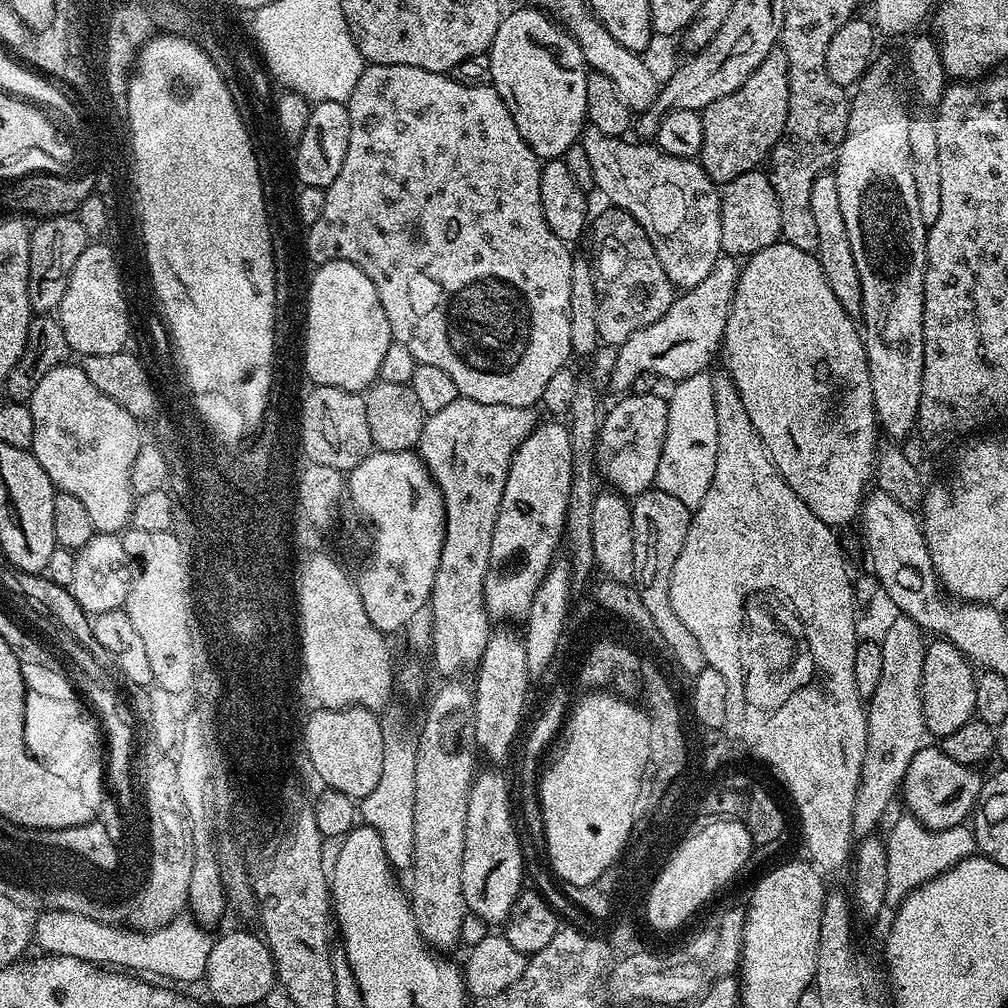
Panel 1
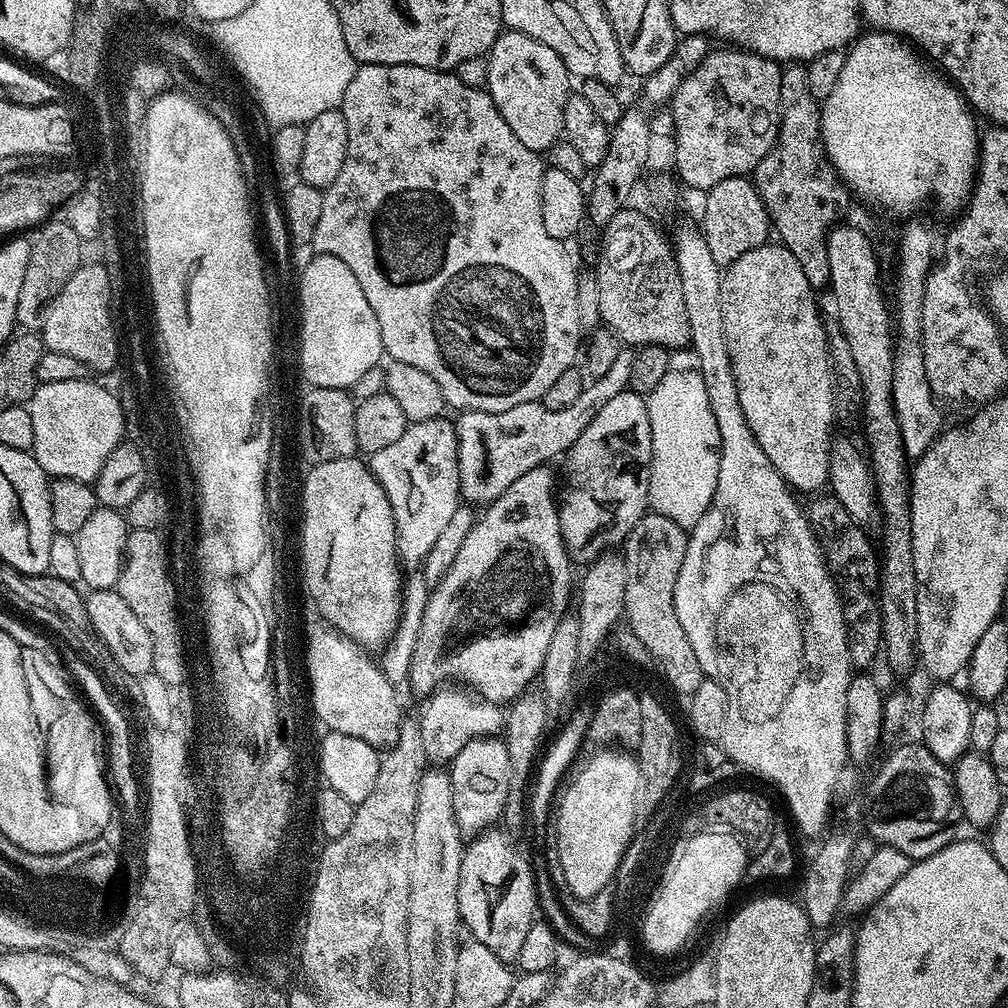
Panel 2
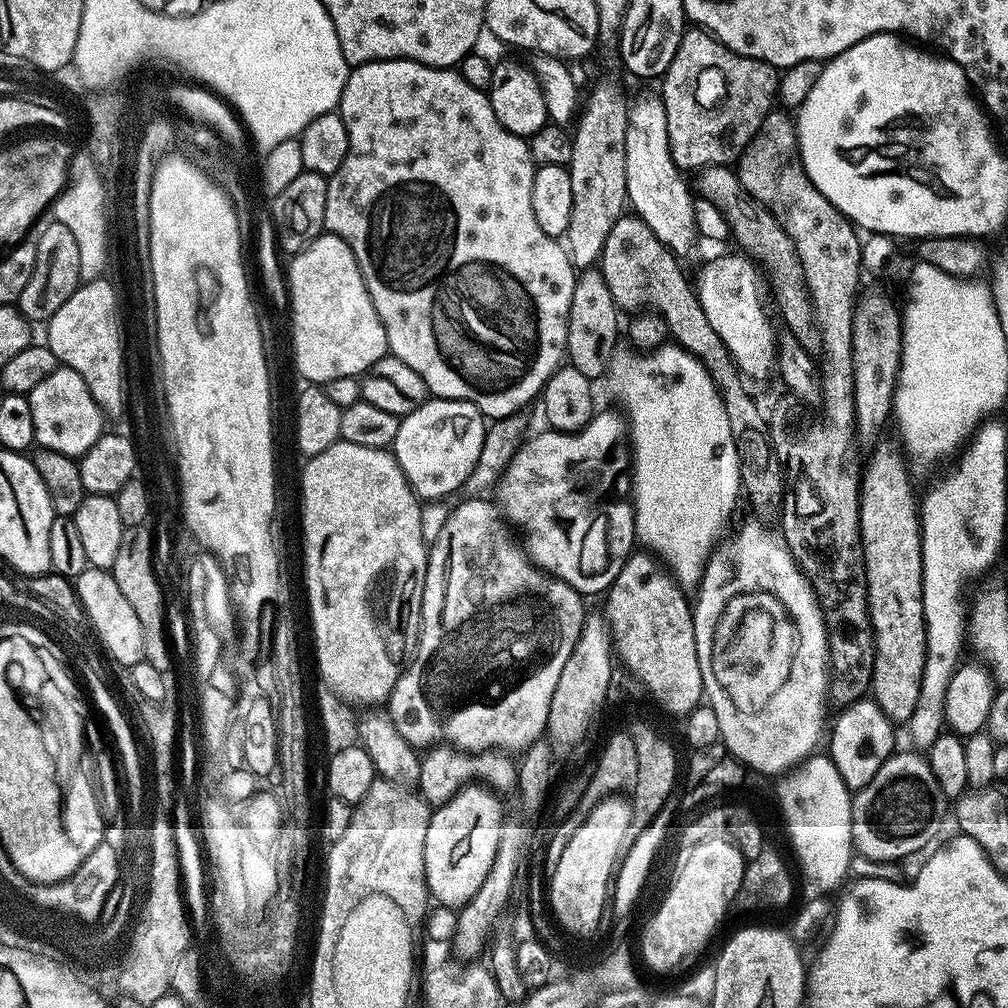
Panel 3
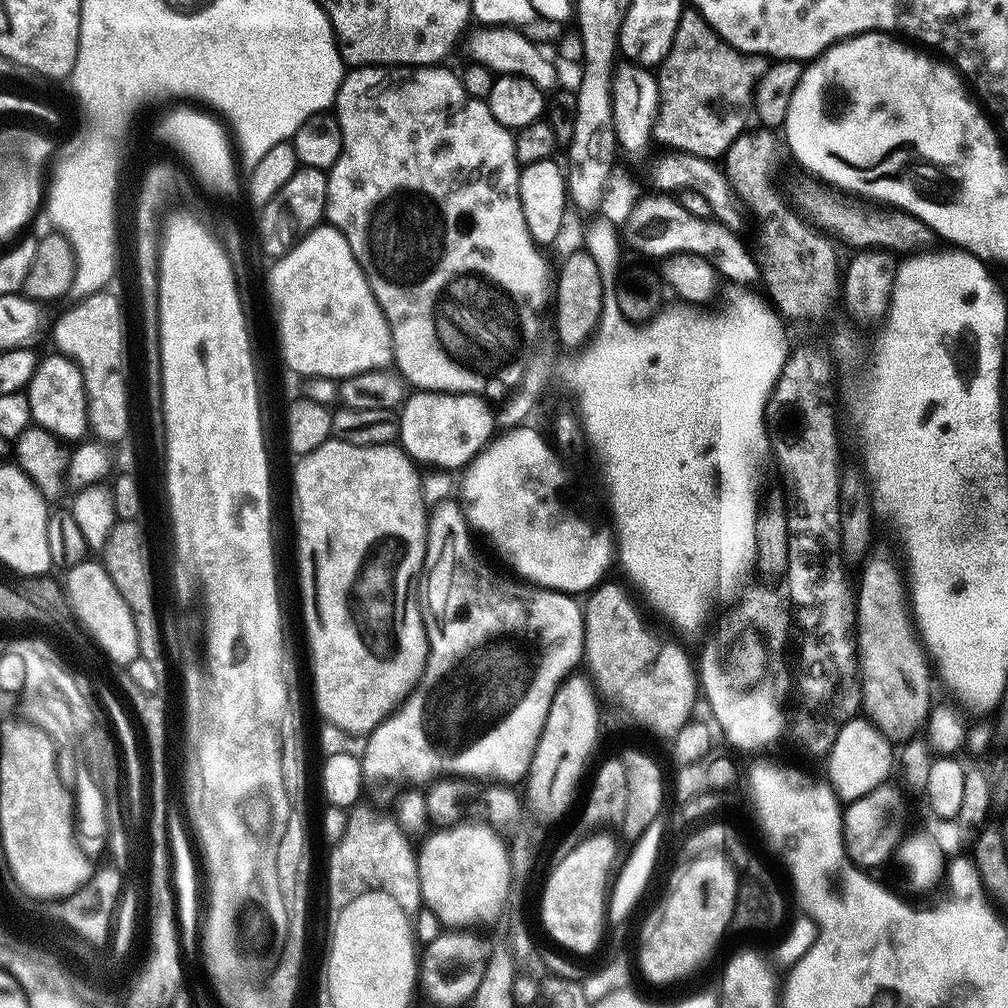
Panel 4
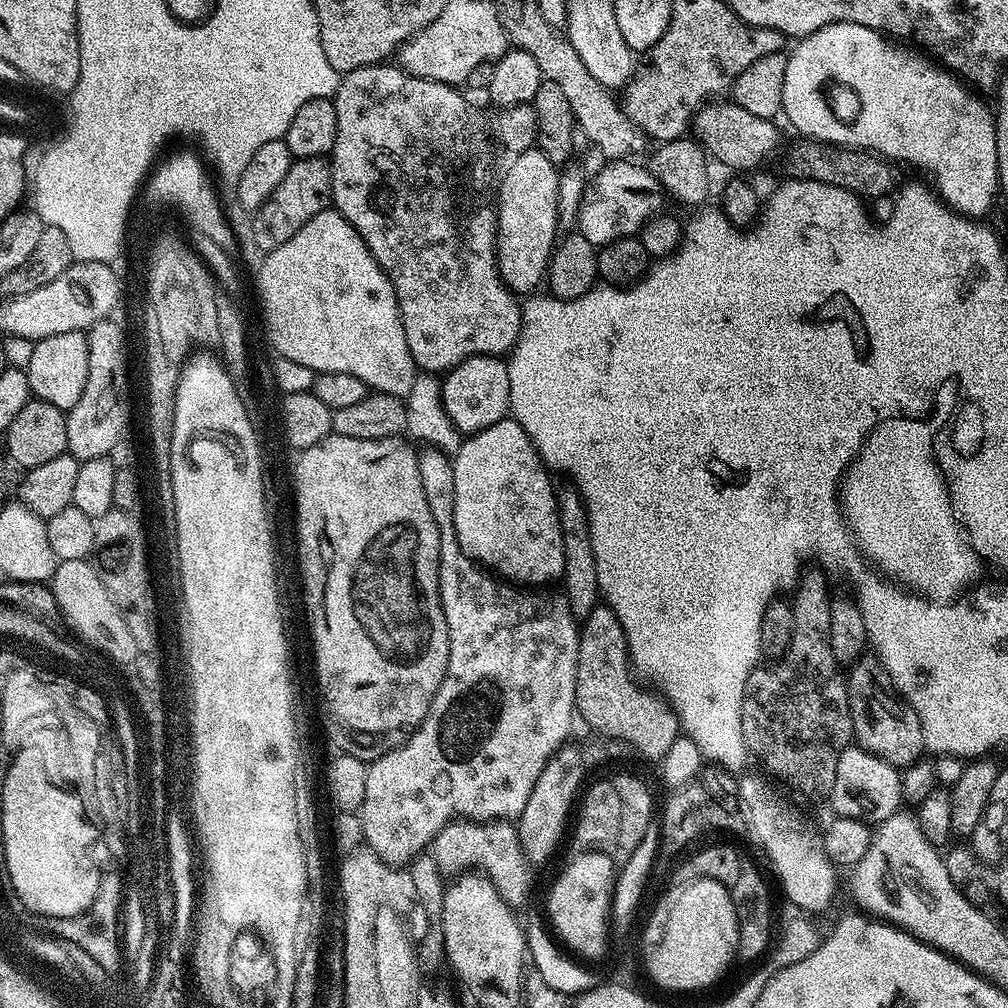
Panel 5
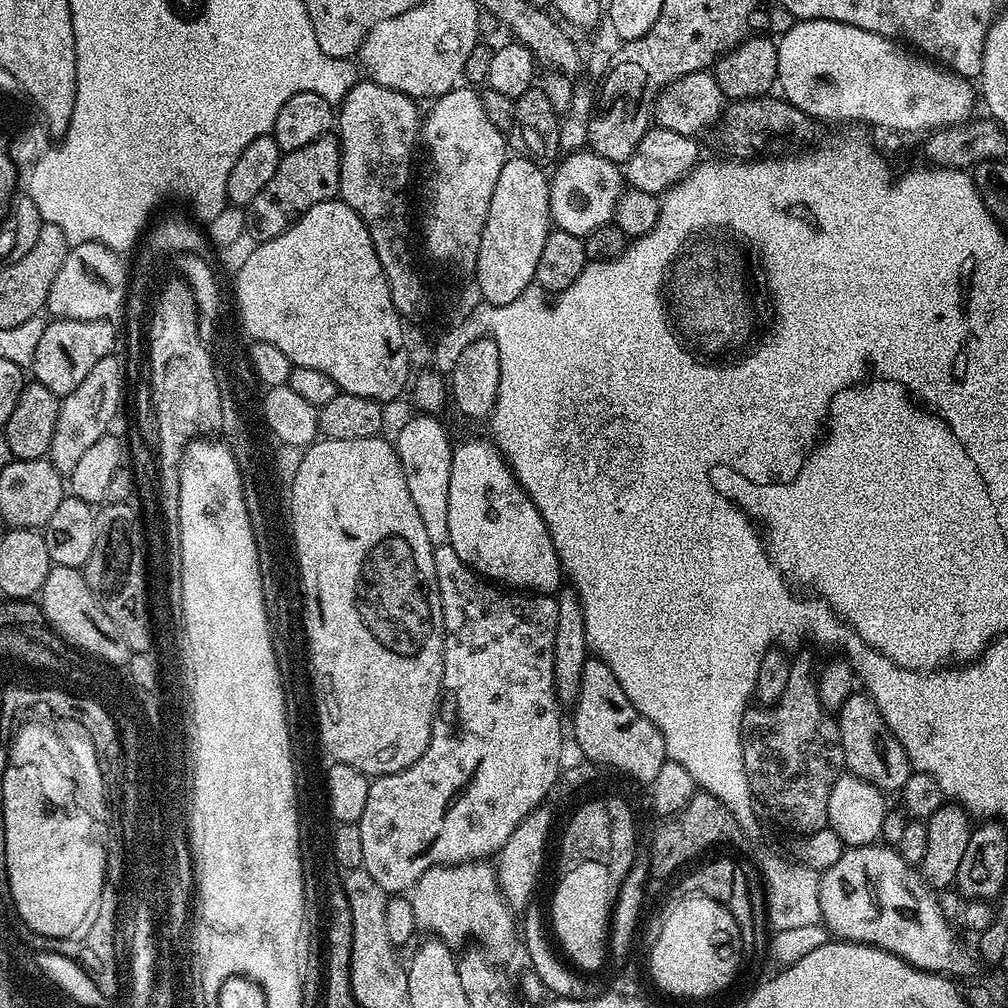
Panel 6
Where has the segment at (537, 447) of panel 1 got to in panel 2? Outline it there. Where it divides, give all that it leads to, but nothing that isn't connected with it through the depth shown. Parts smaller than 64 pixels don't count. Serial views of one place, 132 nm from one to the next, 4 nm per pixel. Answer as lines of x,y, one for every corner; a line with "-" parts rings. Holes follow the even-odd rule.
545,466
522,474
522,478
518,478
514,482
514,486
510,486
510,490
506,490
506,494
499,496
497,500
492,501
479,513
478,519
458,552
458,556
454,558
454,562
446,570
445,576
431,589
426,602
425,613
422,614
421,629
418,630
417,644
414,646
414,654
410,661
409,676
406,683
408,688
412,687
420,695
420,698
431,696
433,692
449,682
459,682
461,685
467,685
475,695
488,700
492,704
508,706
516,697
526,691
531,685
528,683
532,679
535,681
541,675
541,668
549,649
550,638
553,637
554,630
557,629
560,620
569,611
568,595
571,592
573,595
574,592
573,565
570,563
570,557
564,548
564,539
560,533
560,510
557,497
554,495
554,484
552,488
552,472
550,469
551,467

